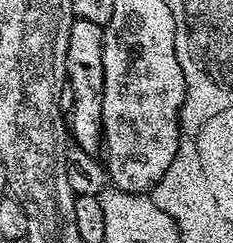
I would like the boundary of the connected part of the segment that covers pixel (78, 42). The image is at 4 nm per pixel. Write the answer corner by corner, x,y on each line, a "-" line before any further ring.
76,18
70,24
70,40
66,44
67,89
72,90
72,114
70,110
70,138
75,145
88,154
99,155
104,141
102,128
102,92
104,91
104,69
102,48
104,27
90,24
90,20

